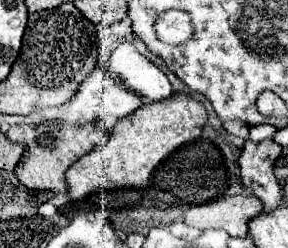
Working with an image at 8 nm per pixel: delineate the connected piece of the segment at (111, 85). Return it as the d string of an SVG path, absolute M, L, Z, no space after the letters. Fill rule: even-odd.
M96 66L94 72L90 74L90 78L80 84L80 90L72 98L72 102L68 102L64 108L38 110L38 112L32 112L30 116L22 116L20 122L38 122L40 116L46 116L46 118L64 118L64 122L70 122L70 124L88 124L88 122L104 120L108 116L122 118L122 116L130 114L132 110L136 110L138 106L142 106L142 102L140 102L140 98L136 98L136 94L132 94L130 90L124 90L124 86L118 86L116 76L108 74L106 68Z

